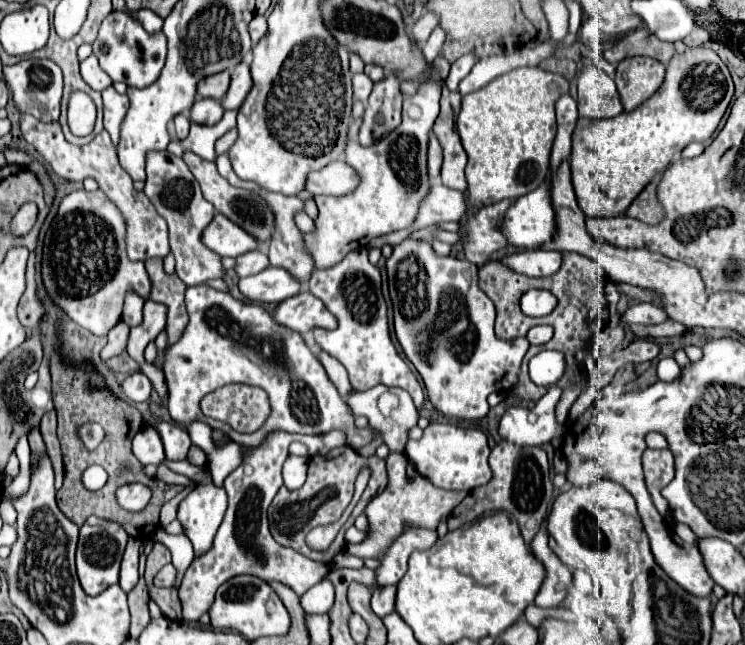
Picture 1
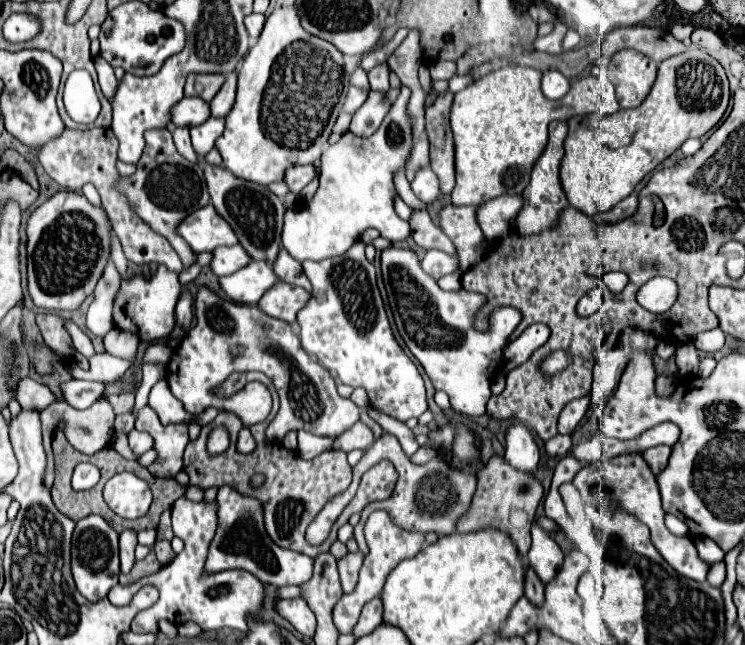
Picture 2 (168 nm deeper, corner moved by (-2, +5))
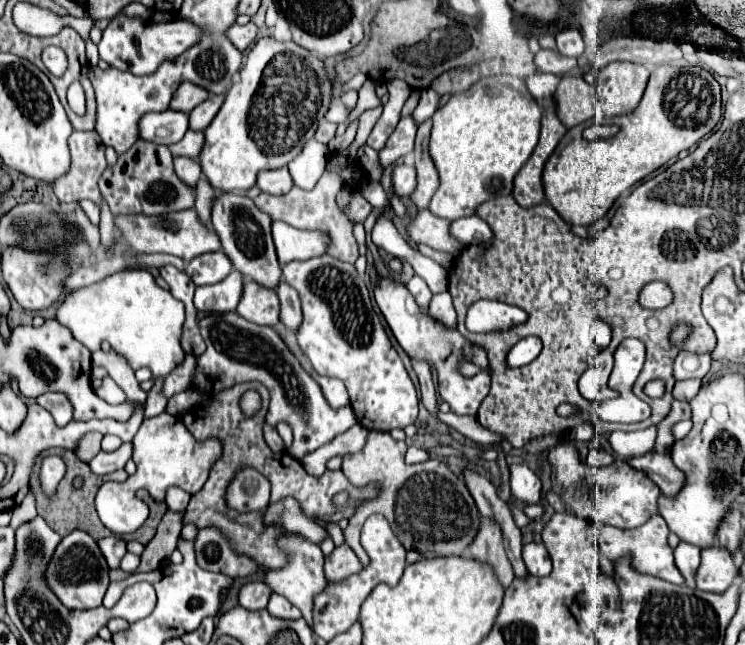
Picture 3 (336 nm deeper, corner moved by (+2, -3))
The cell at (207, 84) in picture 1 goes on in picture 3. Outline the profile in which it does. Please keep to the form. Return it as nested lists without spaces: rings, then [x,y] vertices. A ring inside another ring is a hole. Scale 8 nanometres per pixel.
[[[185,81],[185,83],[181,83],[179,89],[175,91],[173,101],[171,101],[171,109],[191,113],[191,111],[193,111],[197,105],[201,105],[207,97],[209,97],[209,91],[207,91],[207,89],[197,87],[197,85]]]

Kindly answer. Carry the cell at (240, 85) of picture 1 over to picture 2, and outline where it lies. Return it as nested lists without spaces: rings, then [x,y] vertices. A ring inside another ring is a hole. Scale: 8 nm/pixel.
[[[229,73],[223,87],[215,95],[215,99],[211,99],[209,103],[211,117],[225,117],[231,111],[235,101],[235,89],[237,89],[237,73]]]

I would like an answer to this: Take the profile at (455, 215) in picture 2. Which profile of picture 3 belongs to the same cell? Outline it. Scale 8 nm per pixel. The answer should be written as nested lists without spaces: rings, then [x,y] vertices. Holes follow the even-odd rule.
[[[429,209],[419,211],[419,215],[407,225],[409,237],[413,243],[425,243],[433,249],[447,251],[447,253],[459,253],[465,245],[459,243],[451,233],[451,221],[441,219],[433,215]]]

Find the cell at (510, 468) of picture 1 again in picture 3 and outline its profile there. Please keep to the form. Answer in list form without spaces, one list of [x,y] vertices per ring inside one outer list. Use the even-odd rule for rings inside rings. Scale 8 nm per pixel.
[[[481,515],[479,531],[469,545],[469,555],[477,557],[477,561],[487,561],[495,567],[497,577],[501,579],[503,587],[509,587],[513,581],[513,567],[507,559],[507,553],[503,549],[503,535],[501,525],[495,519],[487,519]]]

